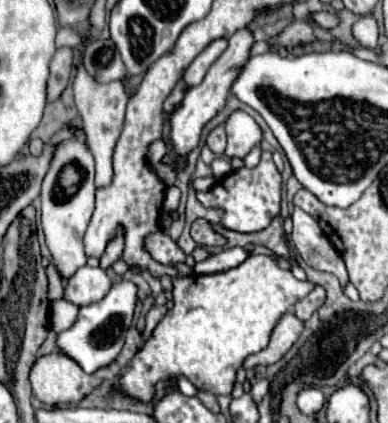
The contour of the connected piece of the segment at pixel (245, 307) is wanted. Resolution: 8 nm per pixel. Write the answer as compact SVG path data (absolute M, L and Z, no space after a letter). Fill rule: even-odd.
M249 255L241 265L213 273L213 275L191 275L183 279L173 279L173 309L161 319L153 337L143 345L143 349L133 357L127 371L119 377L117 387L135 399L151 401L153 385L161 379L175 379L175 375L185 375L197 389L211 391L215 395L231 395L235 383L235 371L243 361L267 347L269 335L283 313L293 309L293 305L311 293L315 285L311 281L299 281L289 269L281 269L275 255Z

